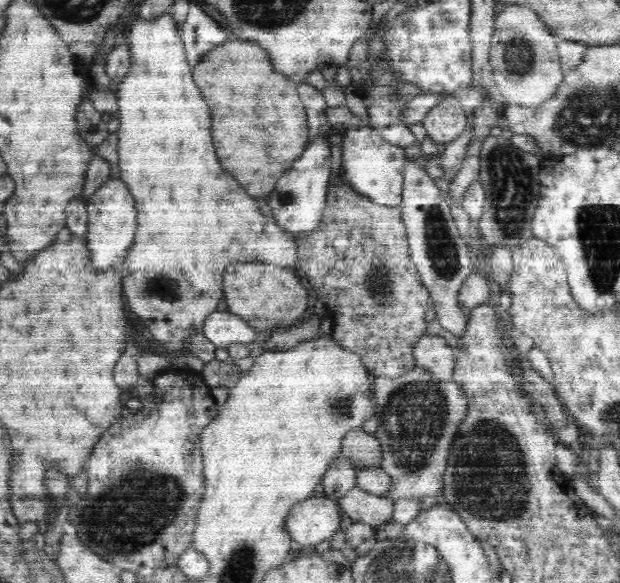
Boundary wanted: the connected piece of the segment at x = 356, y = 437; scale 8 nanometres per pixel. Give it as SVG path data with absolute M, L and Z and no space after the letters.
M362 429L353 430L343 439L339 457L341 456L348 457L357 471L377 468L382 460L382 447L374 435L367 434Z

